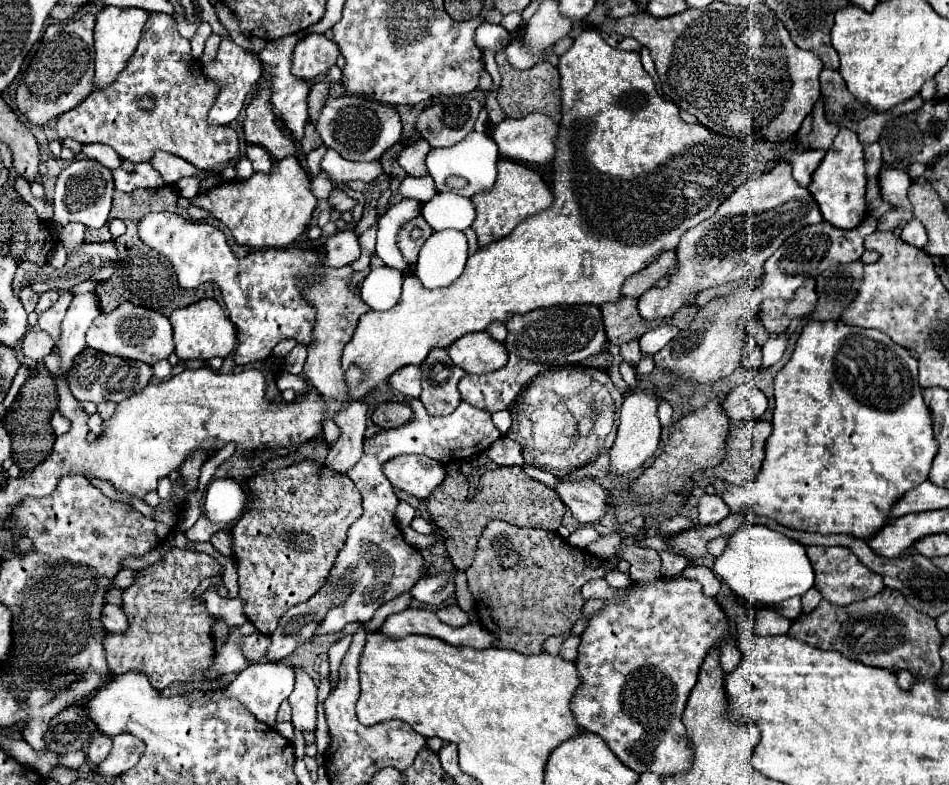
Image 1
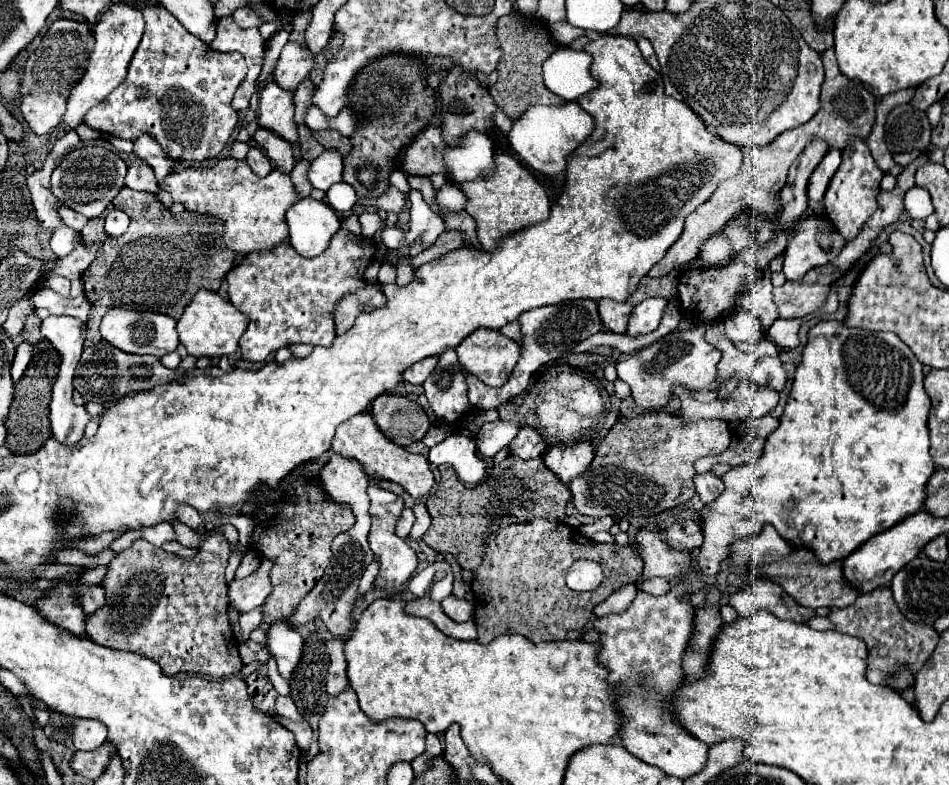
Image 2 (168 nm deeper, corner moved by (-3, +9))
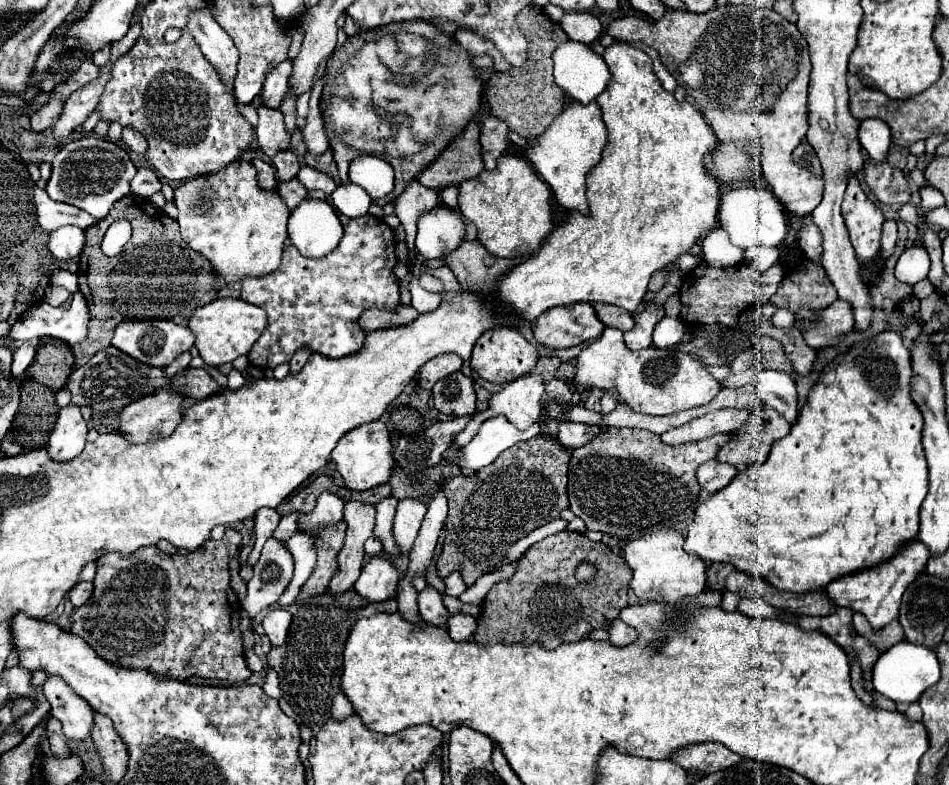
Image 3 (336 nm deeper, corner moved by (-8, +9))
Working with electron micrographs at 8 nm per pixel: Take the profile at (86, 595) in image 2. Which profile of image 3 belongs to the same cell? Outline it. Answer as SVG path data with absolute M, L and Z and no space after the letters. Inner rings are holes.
M77 583L69 591L69 601L73 603L73 607L81 607L89 601L91 595L93 595L93 583Z

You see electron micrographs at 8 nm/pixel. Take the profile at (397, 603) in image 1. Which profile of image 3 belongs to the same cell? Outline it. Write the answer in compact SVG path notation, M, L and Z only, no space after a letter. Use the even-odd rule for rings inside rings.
M339 691L339 693L335 695L335 699L333 699L333 707L331 707L331 713L333 713L335 719L345 719L347 715L353 713L353 705L349 703L349 699L347 699L347 695L345 695L343 691Z

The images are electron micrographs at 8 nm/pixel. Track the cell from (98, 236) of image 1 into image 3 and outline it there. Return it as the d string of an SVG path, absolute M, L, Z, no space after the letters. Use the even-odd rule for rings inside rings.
M127 195L115 203L111 213L85 231L87 243L79 261L79 291L87 299L91 321L89 335L83 343L73 347L75 365L87 363L97 351L111 345L113 329L125 319L171 319L187 327L191 313L217 299L221 277L213 271L211 263L193 251L179 233L177 221L167 217L149 199ZM125 217L133 227L133 237L117 257L107 257L101 251L101 239L109 225Z

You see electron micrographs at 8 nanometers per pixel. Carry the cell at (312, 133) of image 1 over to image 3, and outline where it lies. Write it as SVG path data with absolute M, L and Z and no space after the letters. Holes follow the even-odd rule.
M329 149L327 153L321 153L321 155L311 155L307 153L305 155L305 163L309 167L315 167L323 173L329 173L333 179L337 179L337 167L335 167L335 159L333 159L333 151Z

